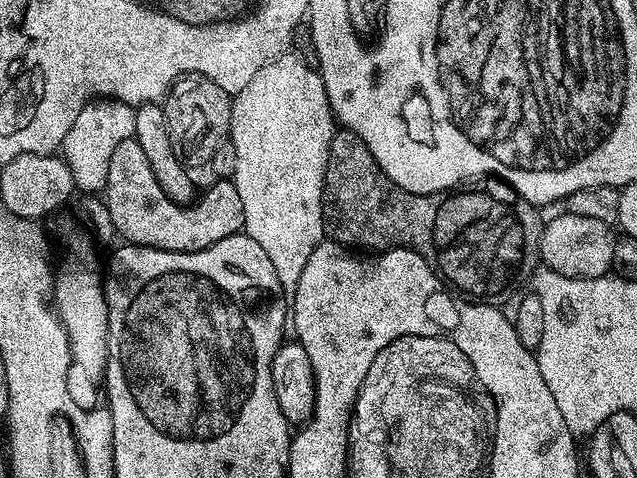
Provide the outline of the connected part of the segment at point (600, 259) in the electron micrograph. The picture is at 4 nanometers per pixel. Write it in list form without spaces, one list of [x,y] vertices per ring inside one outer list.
[[[556,213],[551,223],[544,225],[539,240],[539,256],[542,265],[549,270],[556,270],[566,278],[601,278],[611,270],[613,244],[616,235],[612,227],[601,220],[589,220],[585,216]]]

